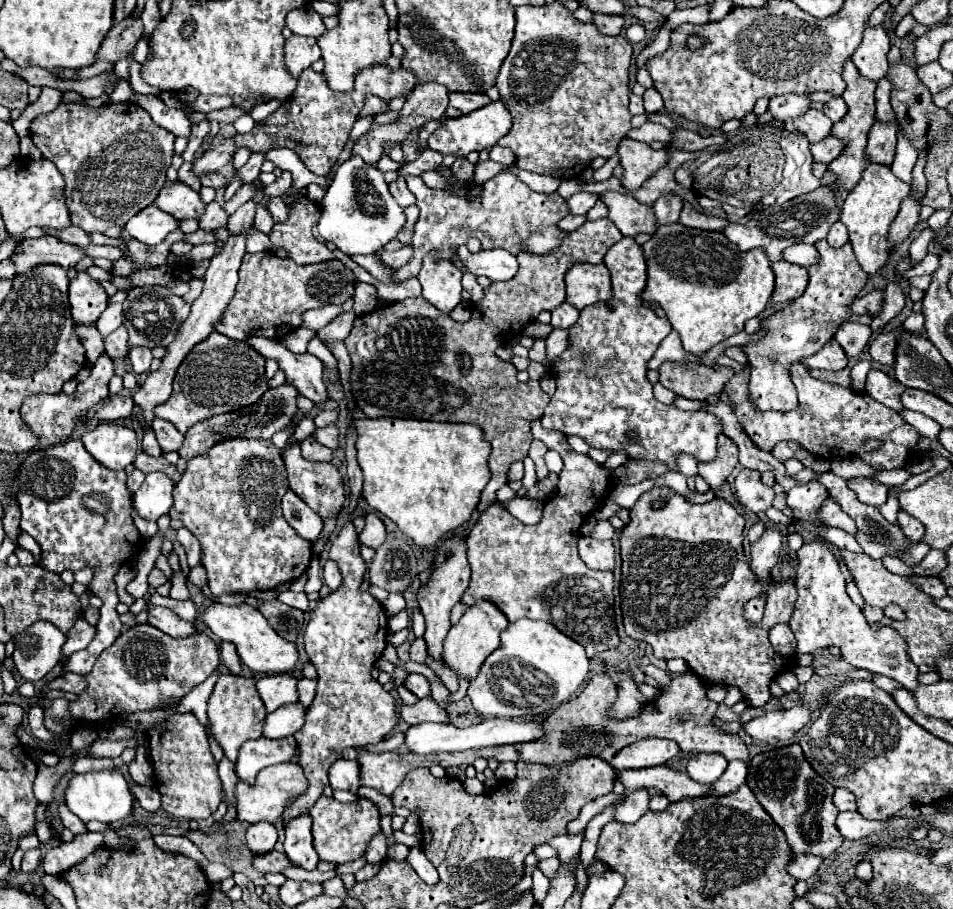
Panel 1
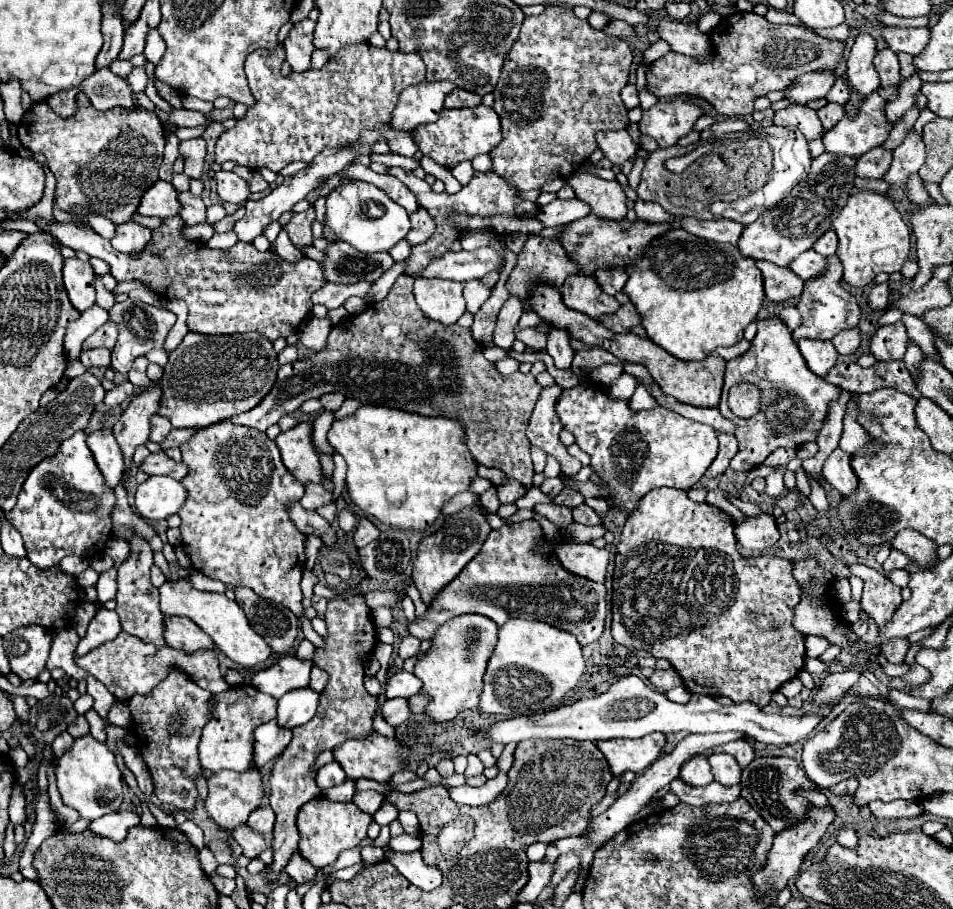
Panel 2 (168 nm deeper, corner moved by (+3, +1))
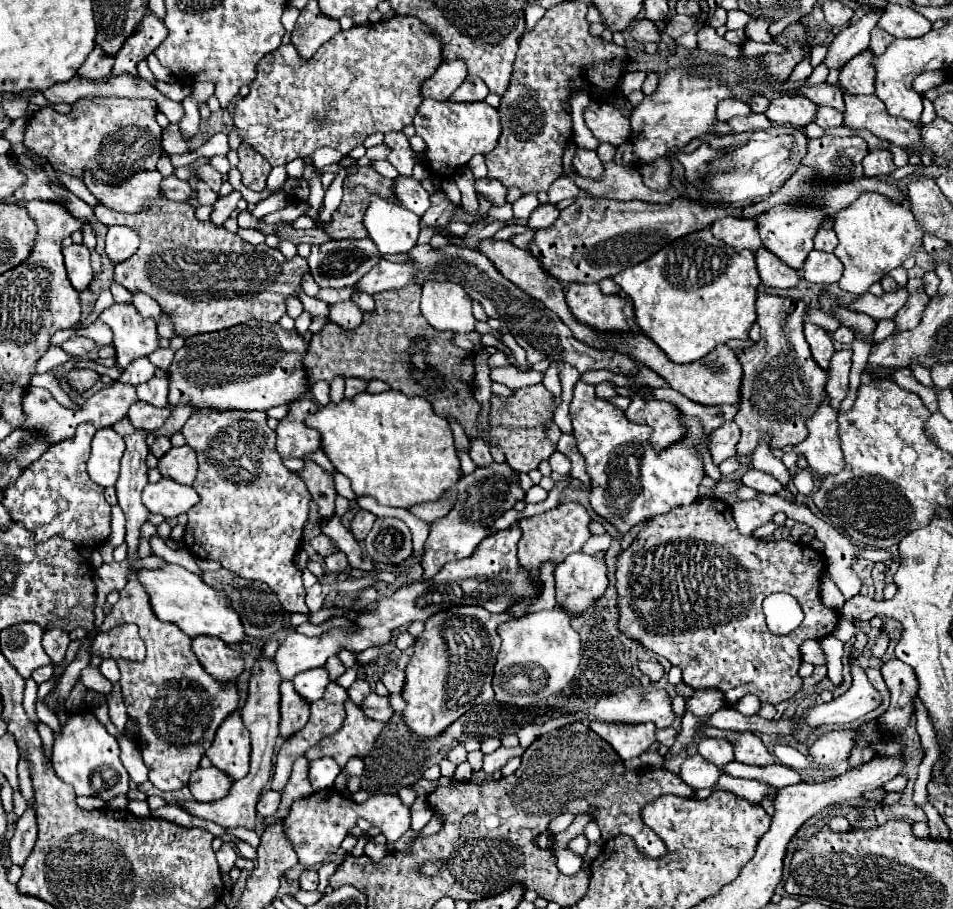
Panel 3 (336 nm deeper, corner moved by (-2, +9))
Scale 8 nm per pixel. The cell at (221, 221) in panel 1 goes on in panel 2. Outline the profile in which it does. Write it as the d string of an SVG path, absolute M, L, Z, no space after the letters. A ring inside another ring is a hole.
M186 191L186 193L180 193L180 203L182 203L180 217L184 219L186 225L206 223L206 205L202 203L200 197L194 197L190 191Z

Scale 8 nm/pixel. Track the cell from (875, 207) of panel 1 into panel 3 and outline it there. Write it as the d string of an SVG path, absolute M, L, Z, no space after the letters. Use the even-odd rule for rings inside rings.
M865 193L835 217L835 233L839 245L833 251L843 263L841 291L863 295L873 283L879 283L891 269L901 267L907 257L913 257L923 243L925 231L905 205L897 205L879 193Z

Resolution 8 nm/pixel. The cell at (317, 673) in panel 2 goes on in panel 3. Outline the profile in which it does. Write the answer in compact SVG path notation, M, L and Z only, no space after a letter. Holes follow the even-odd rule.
M333 655L333 659L329 659L325 667L327 667L327 671L329 671L329 679L331 679L331 681L335 681L337 677L341 677L341 675L345 673L345 665L341 663L341 659L339 659L337 655Z

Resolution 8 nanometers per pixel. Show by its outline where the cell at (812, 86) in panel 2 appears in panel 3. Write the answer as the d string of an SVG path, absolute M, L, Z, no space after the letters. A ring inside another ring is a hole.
M873 5L857 23L841 29L841 33L835 35L833 43L829 45L829 53L825 57L827 67L839 69L845 61L853 59L859 51L865 51L869 47L869 33L877 25L881 15L883 15L883 7Z

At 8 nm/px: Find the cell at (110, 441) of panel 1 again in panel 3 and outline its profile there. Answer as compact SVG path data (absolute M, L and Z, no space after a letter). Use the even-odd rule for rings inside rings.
M101 429L93 437L91 457L87 461L87 473L93 483L109 487L117 483L119 461L125 451L125 441L113 429Z

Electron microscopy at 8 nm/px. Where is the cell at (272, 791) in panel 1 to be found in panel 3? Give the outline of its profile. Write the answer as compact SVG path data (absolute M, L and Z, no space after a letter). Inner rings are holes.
M197 767L189 777L189 791L197 801L217 801L227 795L231 783L233 781L217 767Z

